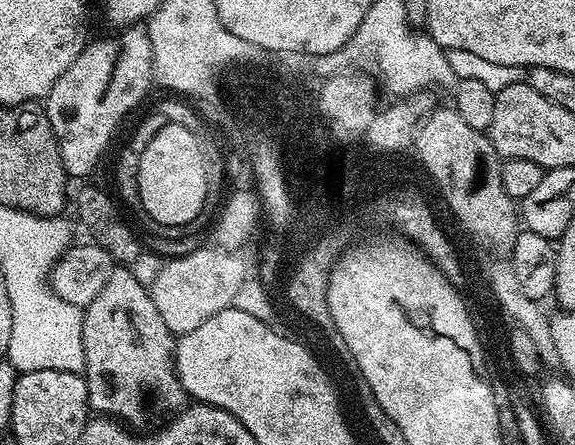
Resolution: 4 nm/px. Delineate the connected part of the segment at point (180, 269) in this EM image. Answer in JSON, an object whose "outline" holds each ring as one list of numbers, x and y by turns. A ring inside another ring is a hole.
{"outline":[[213,248,186,253,175,261,167,260,155,272,159,272,155,277,153,274,149,286,150,298,152,303,156,303,156,311,160,311,160,319,164,319,170,332,175,335,196,331,204,319,231,308,236,291,240,291,242,282,247,280,246,261,241,257,241,252]]}

